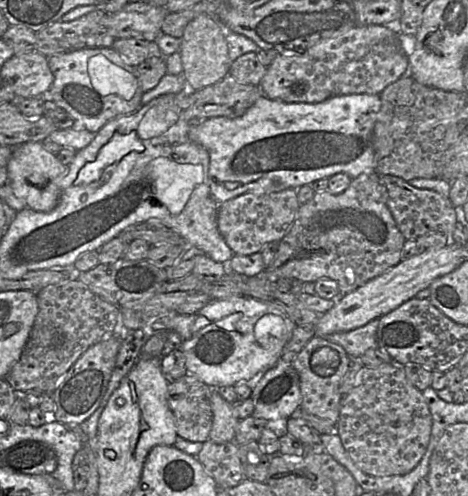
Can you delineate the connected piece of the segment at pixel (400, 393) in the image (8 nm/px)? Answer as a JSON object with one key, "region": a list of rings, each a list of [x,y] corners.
{"region":[[[394,362],[360,371],[359,384],[343,395],[336,433],[353,462],[372,476],[404,475],[412,471],[422,459],[431,435],[432,416],[423,392],[406,377],[403,365]]]}

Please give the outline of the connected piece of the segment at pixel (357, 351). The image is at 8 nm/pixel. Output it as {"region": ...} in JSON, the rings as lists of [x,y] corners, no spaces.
{"region":[[[379,319],[346,332],[335,332],[325,338],[341,345],[349,356],[361,357],[370,348],[377,346]]]}

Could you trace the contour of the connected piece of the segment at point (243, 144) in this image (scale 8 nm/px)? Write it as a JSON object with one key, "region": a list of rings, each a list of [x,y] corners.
{"region":[[[371,94],[333,96],[319,103],[285,103],[262,95],[238,118],[213,117],[192,123],[189,138],[209,153],[207,184],[213,199],[221,204],[246,193],[298,189],[337,173],[345,173],[352,179],[374,173],[373,130],[380,108],[380,96]]]}

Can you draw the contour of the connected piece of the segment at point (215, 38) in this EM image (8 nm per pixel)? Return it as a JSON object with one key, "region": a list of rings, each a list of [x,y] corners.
{"region":[[[199,14],[192,19],[180,37],[179,53],[182,62],[182,76],[187,90],[196,91],[223,79],[232,62],[228,56],[225,39],[226,28],[207,14]]]}

